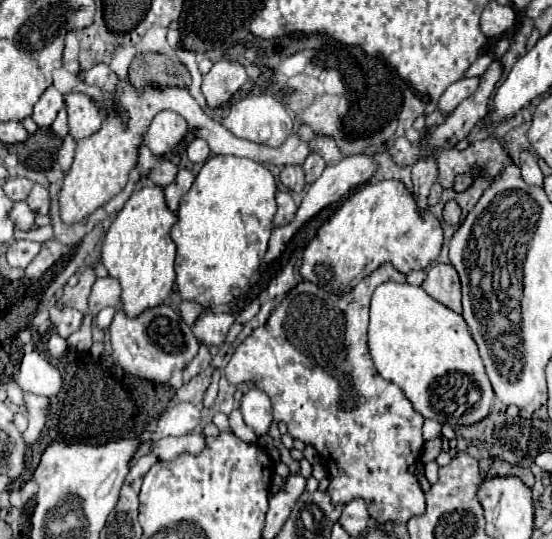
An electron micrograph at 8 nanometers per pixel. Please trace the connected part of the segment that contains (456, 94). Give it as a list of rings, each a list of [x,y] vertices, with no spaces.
[[[464,77],[464,79],[452,83],[452,85],[444,91],[444,95],[440,97],[440,101],[438,101],[438,111],[448,117],[466,97],[470,97],[470,95],[476,91],[478,81],[480,81],[478,77]]]

